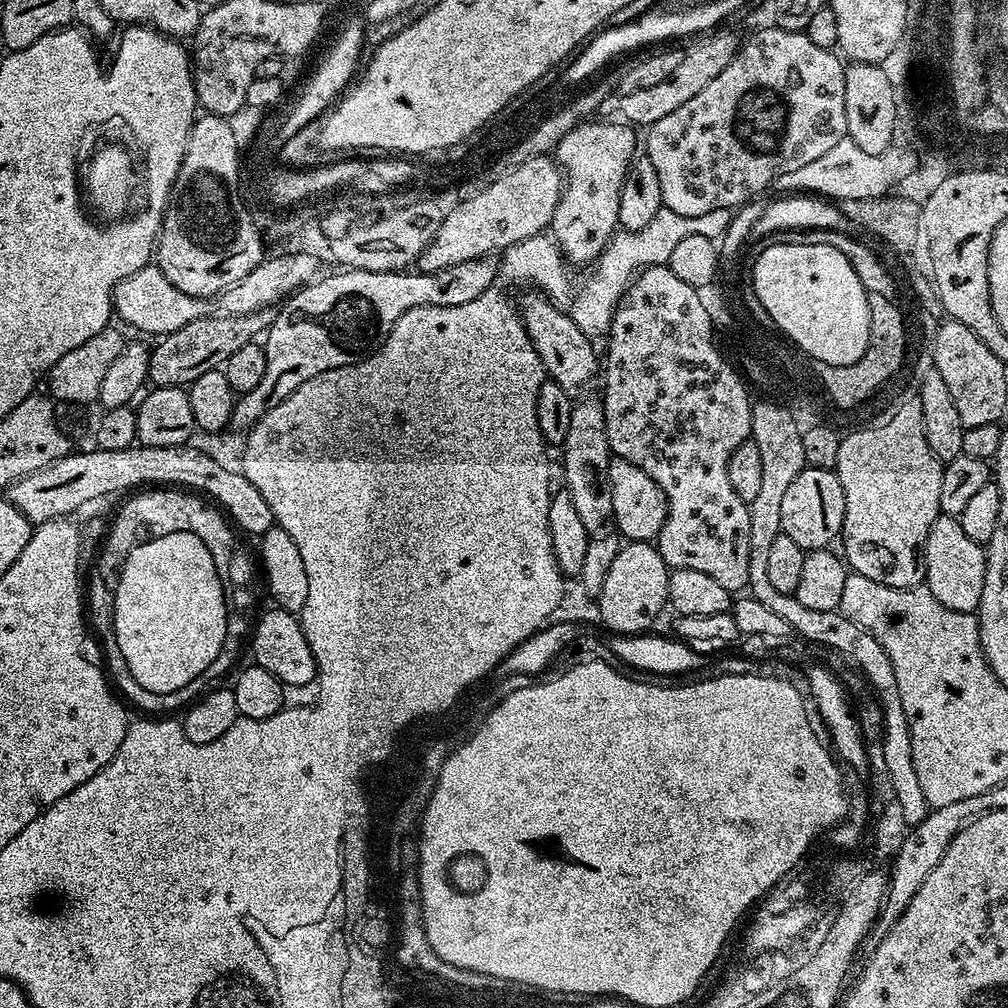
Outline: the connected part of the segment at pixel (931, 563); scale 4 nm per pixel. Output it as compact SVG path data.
M939 515L930 526L930 534L922 549L924 584L950 610L975 613L982 602L982 586L986 582L988 558L985 549L962 530L955 516Z

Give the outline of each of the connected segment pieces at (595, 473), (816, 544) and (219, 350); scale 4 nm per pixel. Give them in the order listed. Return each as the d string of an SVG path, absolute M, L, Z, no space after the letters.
M585 395L577 399L570 410L570 431L562 445L564 451L563 487L574 498L574 506L589 534L600 534L609 527L612 515L612 491L610 490L610 462L614 459L606 434L604 401L599 395Z
M805 467L794 482L790 482L786 495L782 498L783 535L794 538L798 546L805 550L828 548L831 540L844 531L844 515L846 514L846 498L842 494L842 486L838 482L835 471L827 468Z
M264 308L245 316L213 314L188 322L182 330L174 330L169 336L155 341L156 348L154 344L148 357L148 380L162 388L179 388L194 383L202 374L223 369L230 354L253 343L271 326L273 315L272 308Z

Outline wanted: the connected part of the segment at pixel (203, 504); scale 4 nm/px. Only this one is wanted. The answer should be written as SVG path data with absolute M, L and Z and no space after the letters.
M160 486L155 490L140 490L129 496L132 497L117 510L112 524L110 520L110 527L98 552L99 579L111 586L119 582L120 571L130 550L154 538L174 534L175 528L192 528L194 538L202 538L202 546L210 550L210 558L214 560L228 560L228 544L238 544L238 540L228 540L228 532L233 529L229 517L219 507L213 506L207 499L191 491L169 490Z

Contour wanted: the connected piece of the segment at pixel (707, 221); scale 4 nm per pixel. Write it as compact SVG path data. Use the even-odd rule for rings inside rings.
M661 206L658 214L647 226L637 232L617 231L616 235L604 248L604 252L596 259L594 270L584 280L584 289L577 294L576 300L589 308L588 316L579 317L578 323L589 338L607 337L610 322L614 318L614 310L623 298L628 285L636 278L636 274L652 264L667 264L671 252L690 234L702 234L719 238L724 235L726 226L730 226L733 209L710 210L710 214L702 214L698 218L686 218L682 214L674 214L674 210Z

